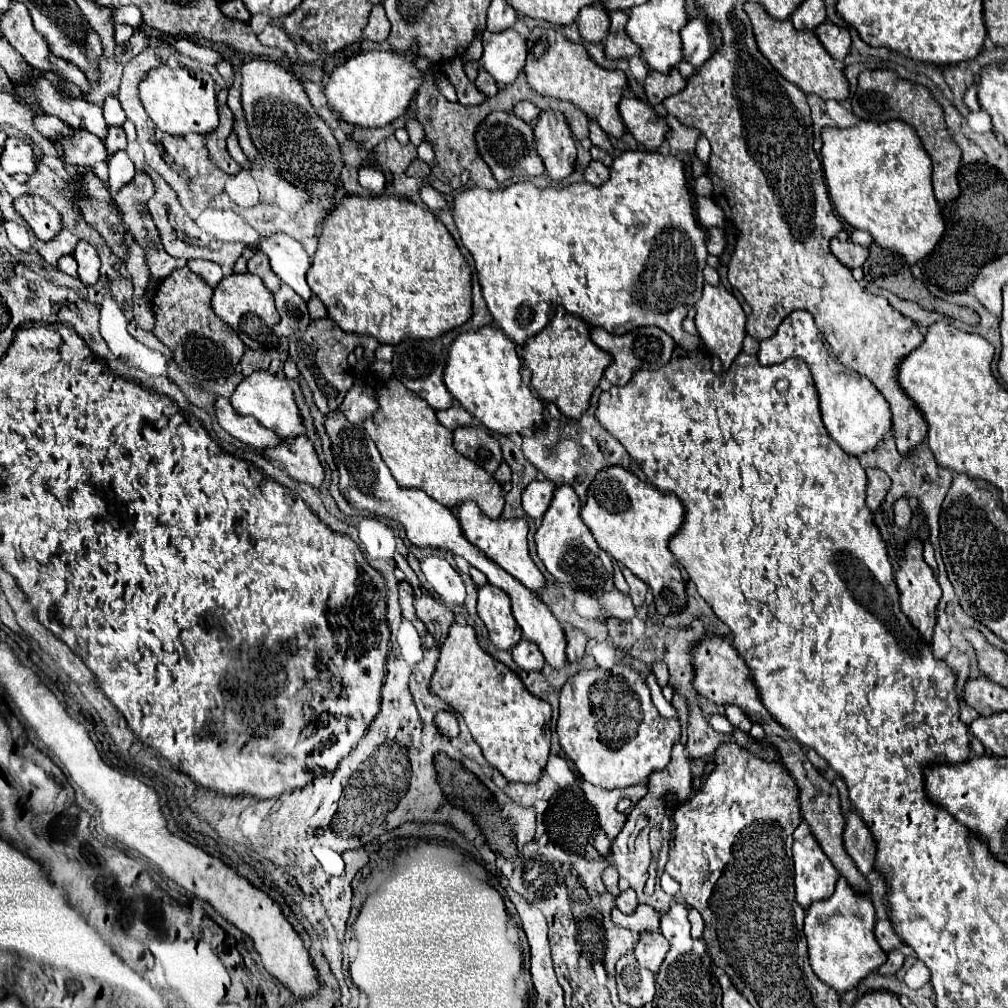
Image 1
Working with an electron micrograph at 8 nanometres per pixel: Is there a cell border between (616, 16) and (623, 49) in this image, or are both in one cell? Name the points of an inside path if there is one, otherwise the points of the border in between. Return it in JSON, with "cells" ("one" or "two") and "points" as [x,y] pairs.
{"cells":"one","points":[[619,34]]}

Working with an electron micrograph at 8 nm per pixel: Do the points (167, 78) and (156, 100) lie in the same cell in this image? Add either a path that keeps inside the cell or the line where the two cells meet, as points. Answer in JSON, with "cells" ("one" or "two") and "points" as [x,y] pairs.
{"cells":"one","points":[[165,88]]}

